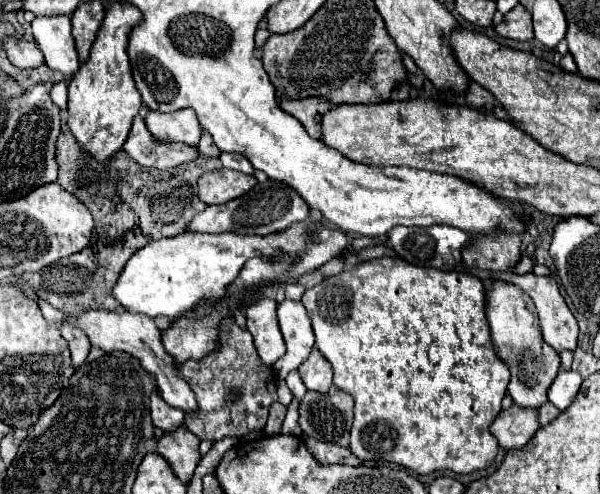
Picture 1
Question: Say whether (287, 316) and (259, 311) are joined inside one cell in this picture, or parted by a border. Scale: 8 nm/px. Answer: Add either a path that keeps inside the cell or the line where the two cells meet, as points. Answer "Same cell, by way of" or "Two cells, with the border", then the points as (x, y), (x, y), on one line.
Two cells, with the border (273, 365), (282, 356), (286, 355), (287, 350), (277, 319), (277, 304)

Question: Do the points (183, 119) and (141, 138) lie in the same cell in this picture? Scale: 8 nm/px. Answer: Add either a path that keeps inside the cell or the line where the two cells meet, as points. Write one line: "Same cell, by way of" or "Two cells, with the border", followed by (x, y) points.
Two cells, with the border (145, 118), (148, 130), (158, 140), (183, 142), (184, 144), (197, 147)

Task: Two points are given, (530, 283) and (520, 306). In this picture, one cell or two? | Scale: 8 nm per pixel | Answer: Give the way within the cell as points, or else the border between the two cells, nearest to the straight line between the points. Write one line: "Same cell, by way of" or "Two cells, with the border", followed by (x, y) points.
Two cells, with the border (502, 280), (519, 286), (531, 298), (531, 301), (534, 301), (541, 324), (543, 339), (559, 353)

